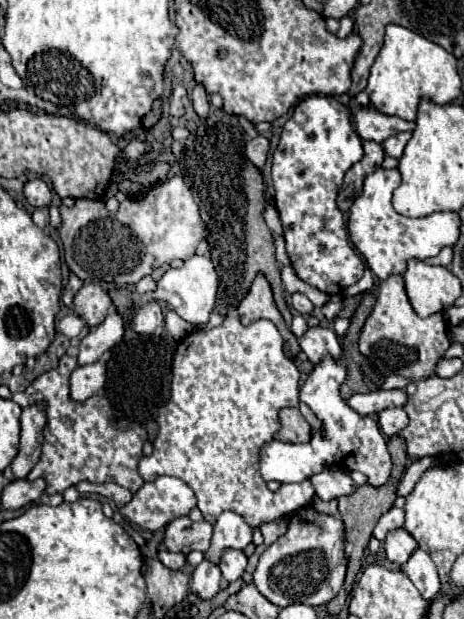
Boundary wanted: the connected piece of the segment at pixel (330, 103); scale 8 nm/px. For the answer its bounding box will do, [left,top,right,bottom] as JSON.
[273,95,365,295]

